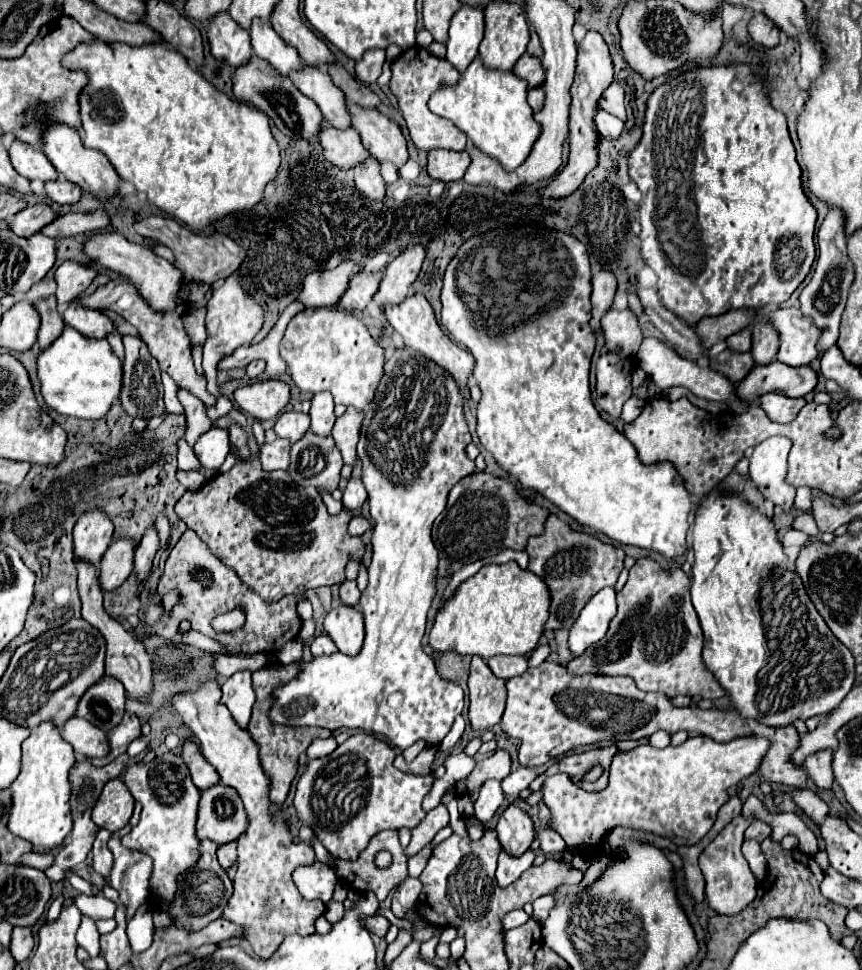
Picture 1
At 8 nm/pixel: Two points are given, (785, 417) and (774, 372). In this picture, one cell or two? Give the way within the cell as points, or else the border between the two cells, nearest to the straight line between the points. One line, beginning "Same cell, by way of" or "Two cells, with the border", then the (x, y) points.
Two cells, with the border (760, 404), (760, 398), (763, 395), (766, 395), (767, 393), (779, 393), (779, 395), (785, 395), (785, 397), (790, 398), (804, 397)

